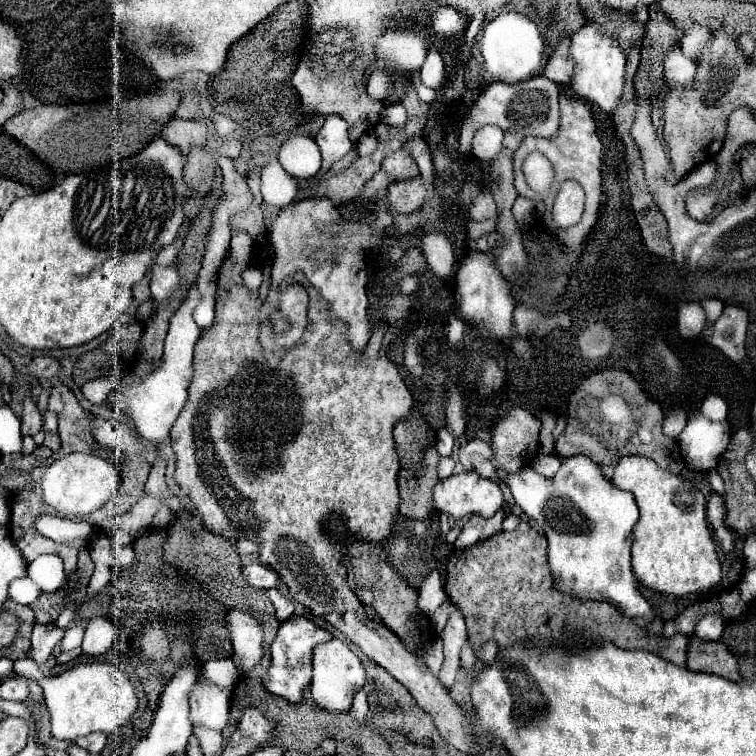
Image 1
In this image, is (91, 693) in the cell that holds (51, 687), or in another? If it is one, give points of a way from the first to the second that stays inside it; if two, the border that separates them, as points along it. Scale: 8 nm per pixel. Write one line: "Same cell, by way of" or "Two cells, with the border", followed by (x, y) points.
Same cell, by way of (78, 691)

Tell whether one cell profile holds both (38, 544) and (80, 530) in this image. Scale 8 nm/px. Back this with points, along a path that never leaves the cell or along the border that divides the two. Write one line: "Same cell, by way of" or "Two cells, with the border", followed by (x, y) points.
Two cells, with the border (51, 514), (38, 515), (33, 520), (33, 526), (40, 535), (61, 544), (74, 545), (75, 542), (85, 542), (87, 544)

